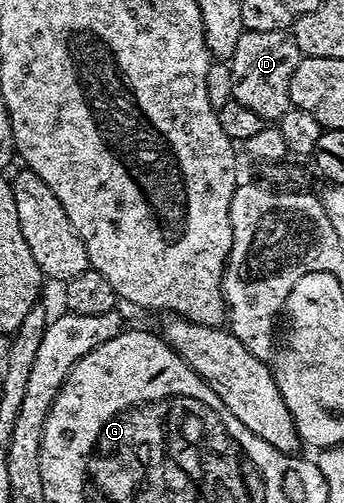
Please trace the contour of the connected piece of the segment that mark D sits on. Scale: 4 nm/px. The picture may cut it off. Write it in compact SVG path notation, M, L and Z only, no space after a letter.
M245 30L235 43L233 56L228 58L232 100L243 103L255 115L267 123L280 122L281 116L291 107L291 75L301 62L301 52L295 43L292 32Z

